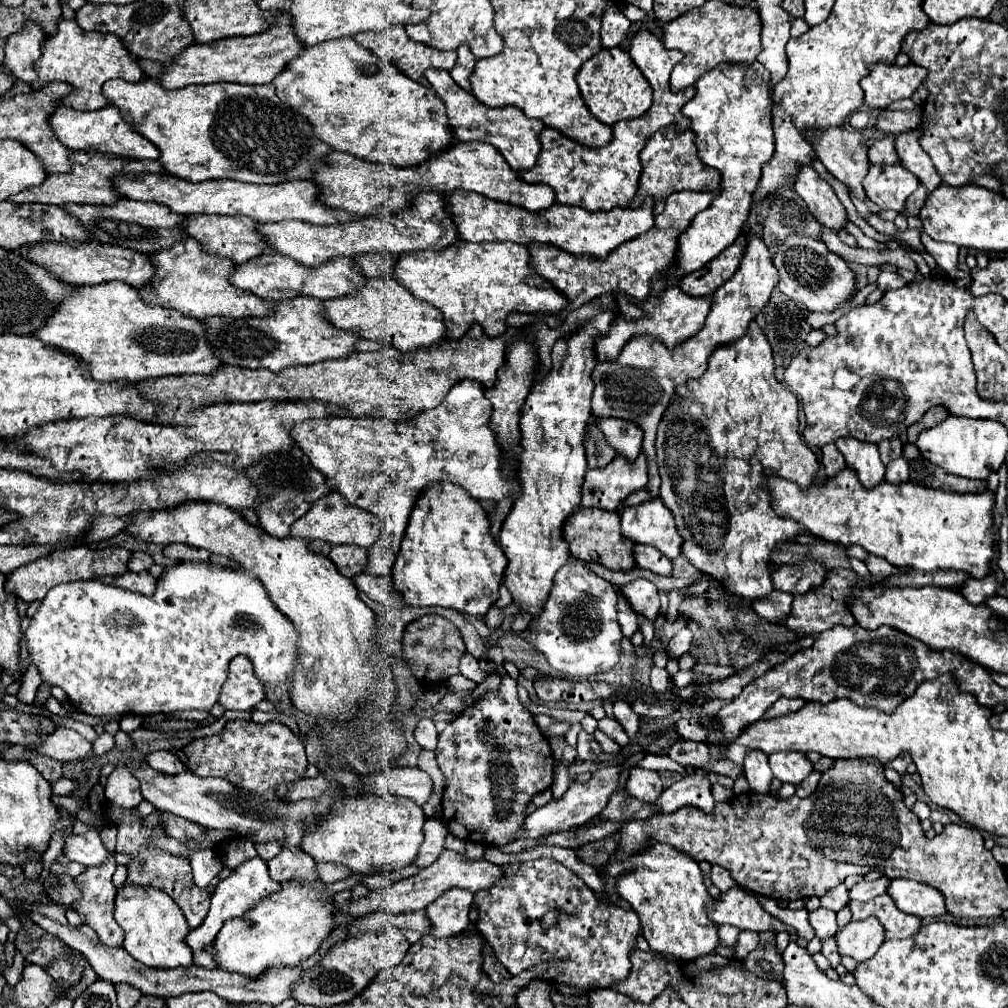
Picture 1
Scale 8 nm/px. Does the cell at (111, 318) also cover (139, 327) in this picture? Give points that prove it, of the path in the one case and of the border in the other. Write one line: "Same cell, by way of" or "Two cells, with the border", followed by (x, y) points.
Same cell, by way of (138, 327)

